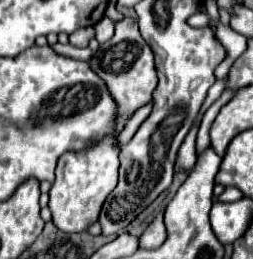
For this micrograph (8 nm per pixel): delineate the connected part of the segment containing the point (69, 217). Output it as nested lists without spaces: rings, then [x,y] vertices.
[[[111,135],[111,139],[107,139],[107,143],[99,143],[99,147],[89,147],[87,151],[79,153],[67,153],[59,159],[55,171],[57,177],[49,191],[49,209],[53,213],[53,223],[59,231],[83,233],[99,219],[107,195],[117,185],[117,155],[119,149],[115,147],[115,135]]]

